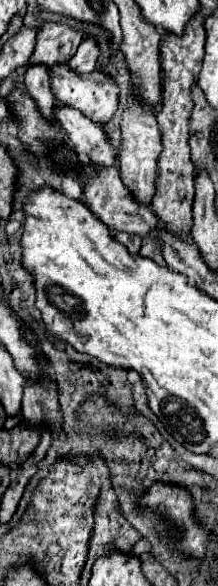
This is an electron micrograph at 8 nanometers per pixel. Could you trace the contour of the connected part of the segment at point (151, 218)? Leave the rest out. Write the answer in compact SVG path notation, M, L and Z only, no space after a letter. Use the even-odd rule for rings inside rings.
M110 167L110 169L98 169L98 177L94 177L94 181L84 181L84 187L86 187L86 205L90 207L90 211L100 219L104 221L110 229L116 229L116 231L126 231L126 233L134 233L134 235L140 235L144 237L146 233L150 233L156 225L158 225L158 219L154 215L154 211L150 207L142 207L138 205L128 189L122 185L120 181L120 173L118 173L118 167Z

